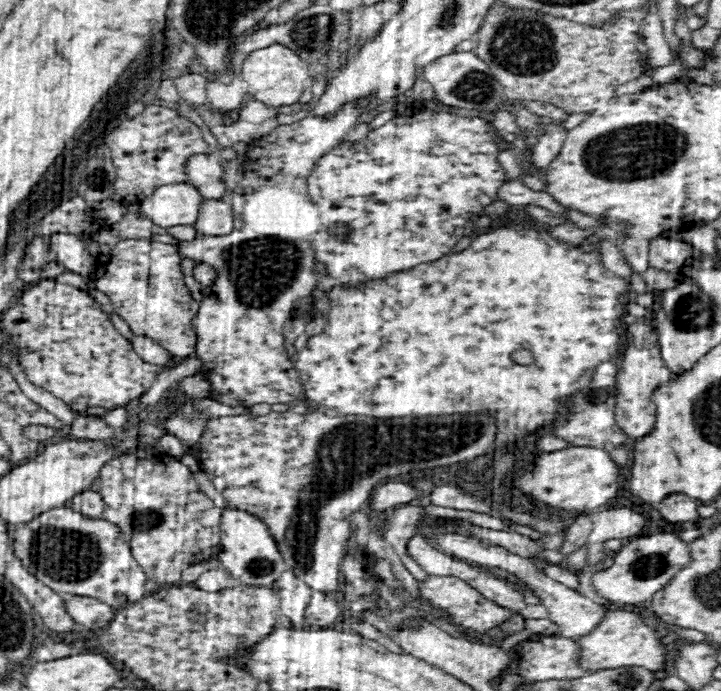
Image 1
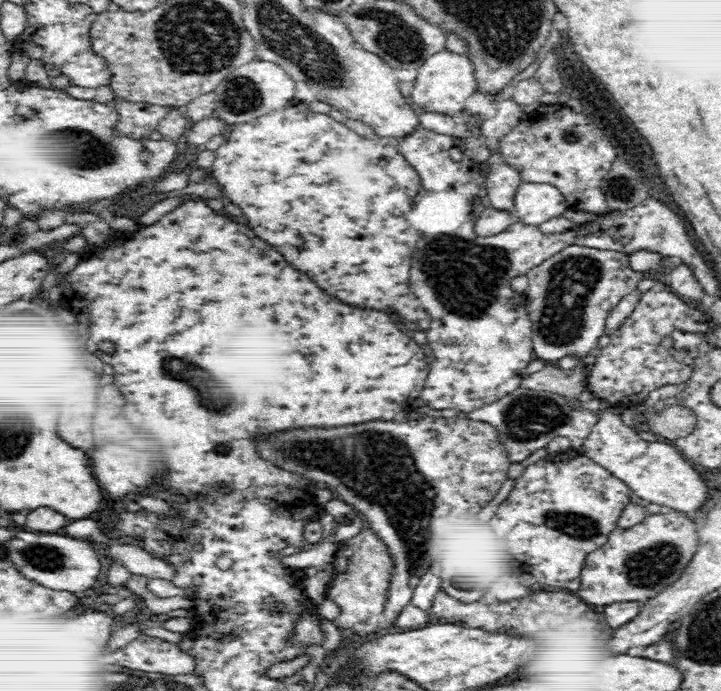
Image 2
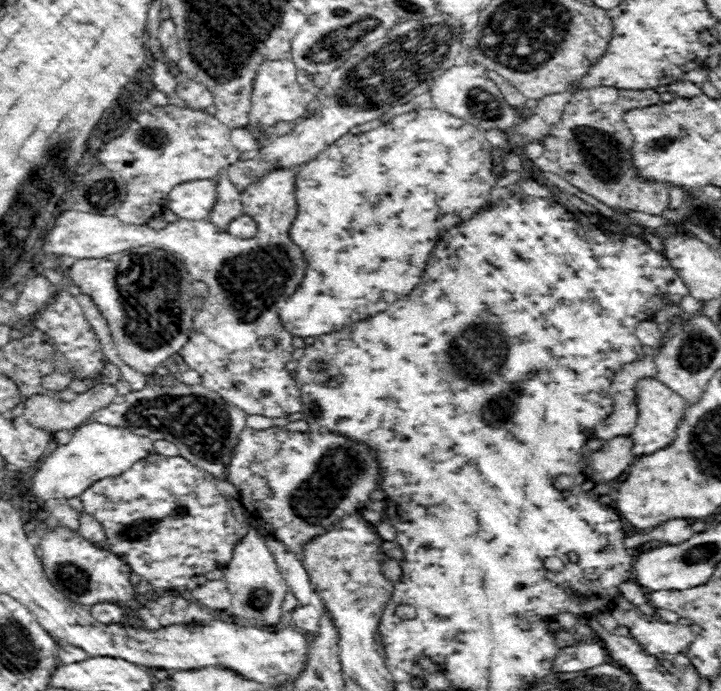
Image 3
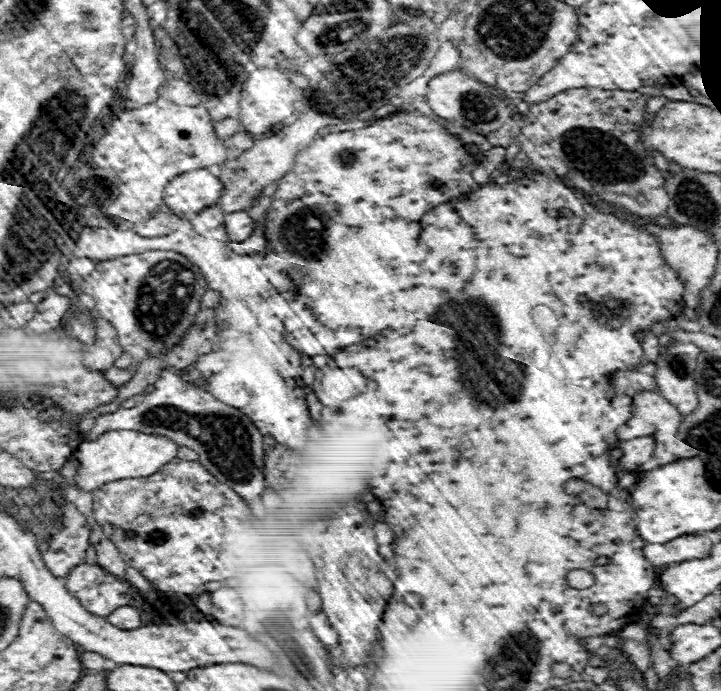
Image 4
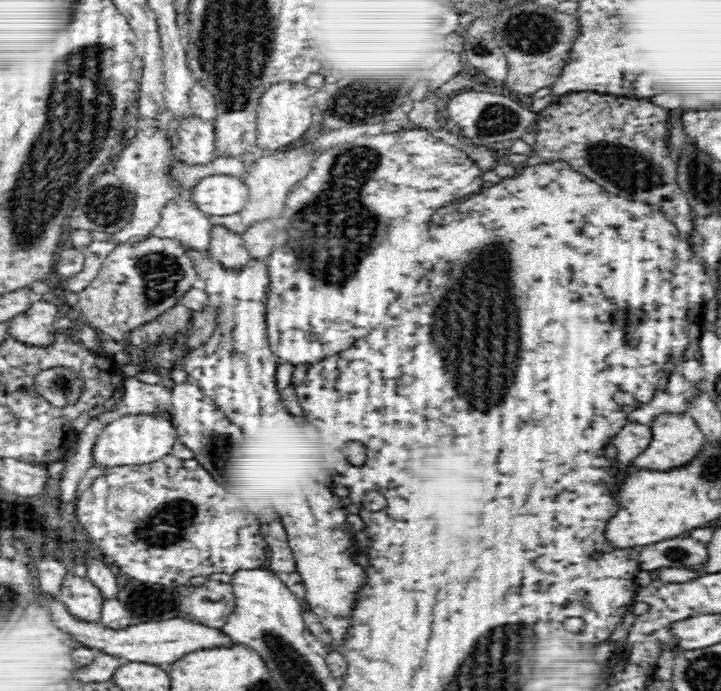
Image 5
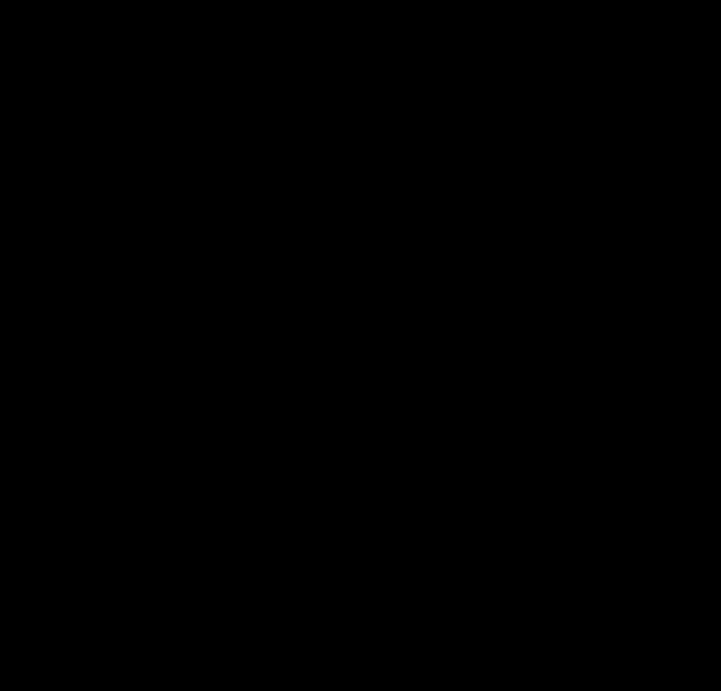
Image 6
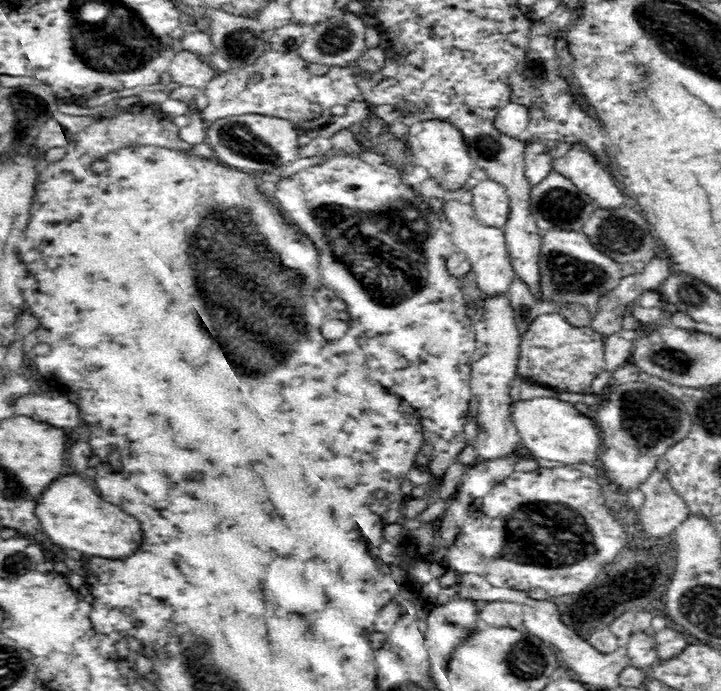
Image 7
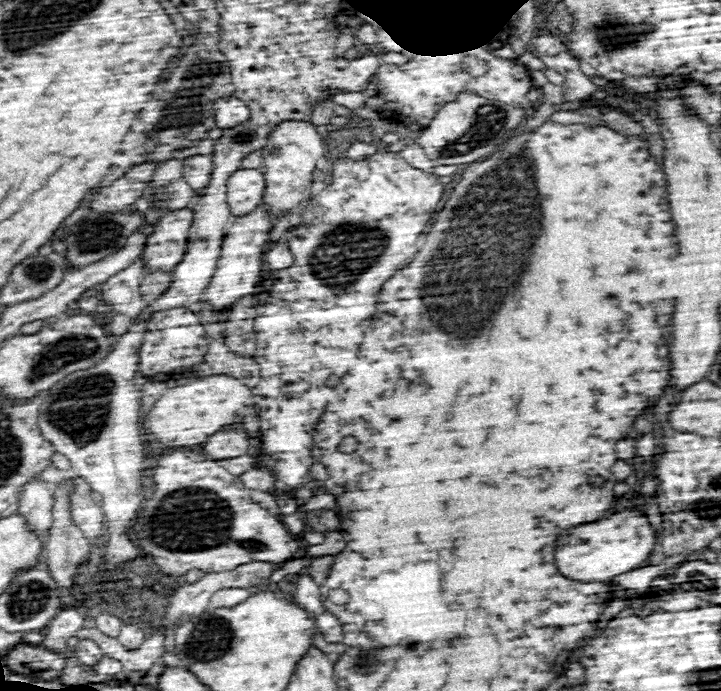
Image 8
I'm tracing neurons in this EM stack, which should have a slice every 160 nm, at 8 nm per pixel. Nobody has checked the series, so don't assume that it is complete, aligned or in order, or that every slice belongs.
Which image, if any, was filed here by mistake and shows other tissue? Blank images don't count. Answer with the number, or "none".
none

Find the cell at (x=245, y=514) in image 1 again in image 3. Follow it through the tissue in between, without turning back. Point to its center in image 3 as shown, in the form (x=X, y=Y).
(x=257, y=586)

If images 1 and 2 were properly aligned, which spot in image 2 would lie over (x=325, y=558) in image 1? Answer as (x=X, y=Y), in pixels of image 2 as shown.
(x=395, y=558)

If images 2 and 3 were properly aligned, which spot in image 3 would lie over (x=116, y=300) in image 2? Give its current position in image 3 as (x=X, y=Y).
(x=604, y=300)

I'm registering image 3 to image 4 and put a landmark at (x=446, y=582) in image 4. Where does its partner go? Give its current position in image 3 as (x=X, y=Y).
(x=432, y=577)

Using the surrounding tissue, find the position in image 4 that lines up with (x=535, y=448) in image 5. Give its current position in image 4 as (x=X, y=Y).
(x=549, y=453)

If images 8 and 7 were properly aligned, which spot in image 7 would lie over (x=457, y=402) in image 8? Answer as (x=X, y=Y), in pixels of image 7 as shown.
(x=272, y=415)

